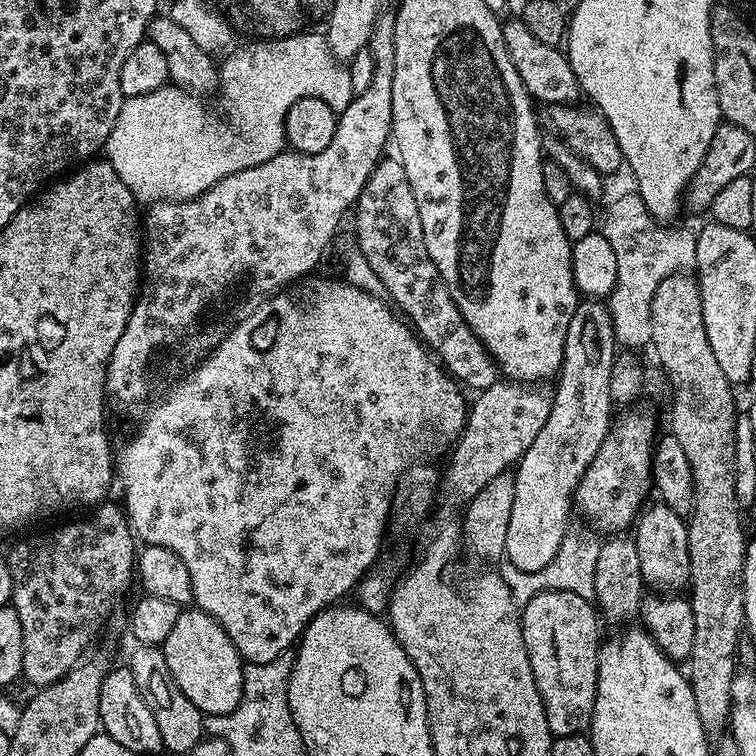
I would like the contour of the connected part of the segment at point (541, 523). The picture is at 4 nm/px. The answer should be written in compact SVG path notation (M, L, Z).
M600 298L581 299L566 330L564 357L558 373L560 382L554 387L550 418L538 430L538 438L534 438L514 472L514 510L510 510L504 556L520 574L545 568L550 558L558 554L562 538L570 531L568 515L574 512L576 488L614 423L610 376L617 353L609 305Z

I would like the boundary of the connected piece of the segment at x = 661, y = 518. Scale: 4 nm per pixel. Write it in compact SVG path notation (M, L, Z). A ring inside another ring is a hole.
M661 500L647 503L635 523L634 539L645 585L658 592L676 590L689 583L689 536L687 521Z

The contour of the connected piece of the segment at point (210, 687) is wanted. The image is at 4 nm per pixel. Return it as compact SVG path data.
M181 611L174 630L170 630L170 638L166 638L162 647L166 666L170 666L170 674L174 674L174 682L178 682L182 694L186 694L205 717L225 716L239 706L244 697L242 657L224 627L209 612Z

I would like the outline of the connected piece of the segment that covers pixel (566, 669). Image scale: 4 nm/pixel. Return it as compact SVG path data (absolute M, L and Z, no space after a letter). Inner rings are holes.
M562 590L536 592L527 599L528 601L523 601L522 604L520 621L536 685L546 710L546 722L550 726L553 737L581 735L591 725L596 701L596 657L600 655L602 643L600 628L596 625L597 609L593 601Z

